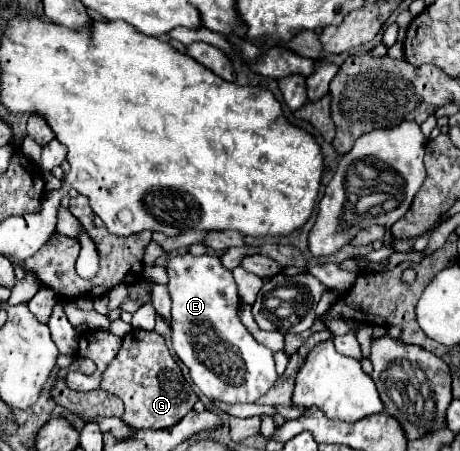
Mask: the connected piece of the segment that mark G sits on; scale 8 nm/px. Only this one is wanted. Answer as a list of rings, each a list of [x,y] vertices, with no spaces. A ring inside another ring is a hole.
[[[133,329],[123,337],[123,347],[105,371],[101,387],[123,401],[123,421],[133,429],[169,429],[177,425],[197,402],[193,385],[183,379],[165,339],[155,331],[141,333]]]

